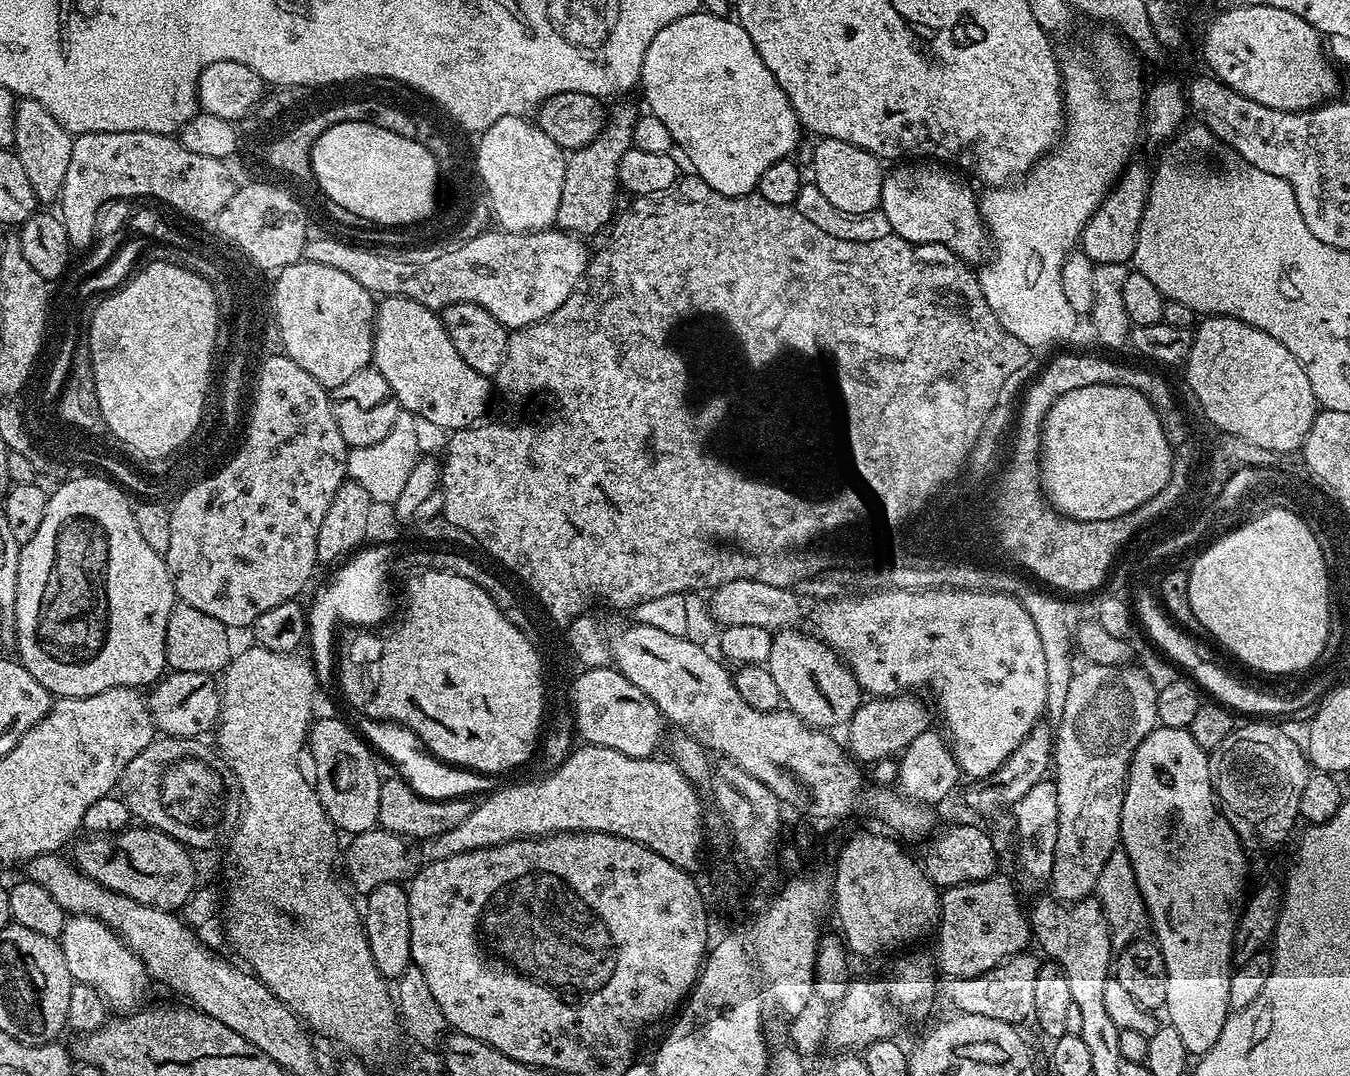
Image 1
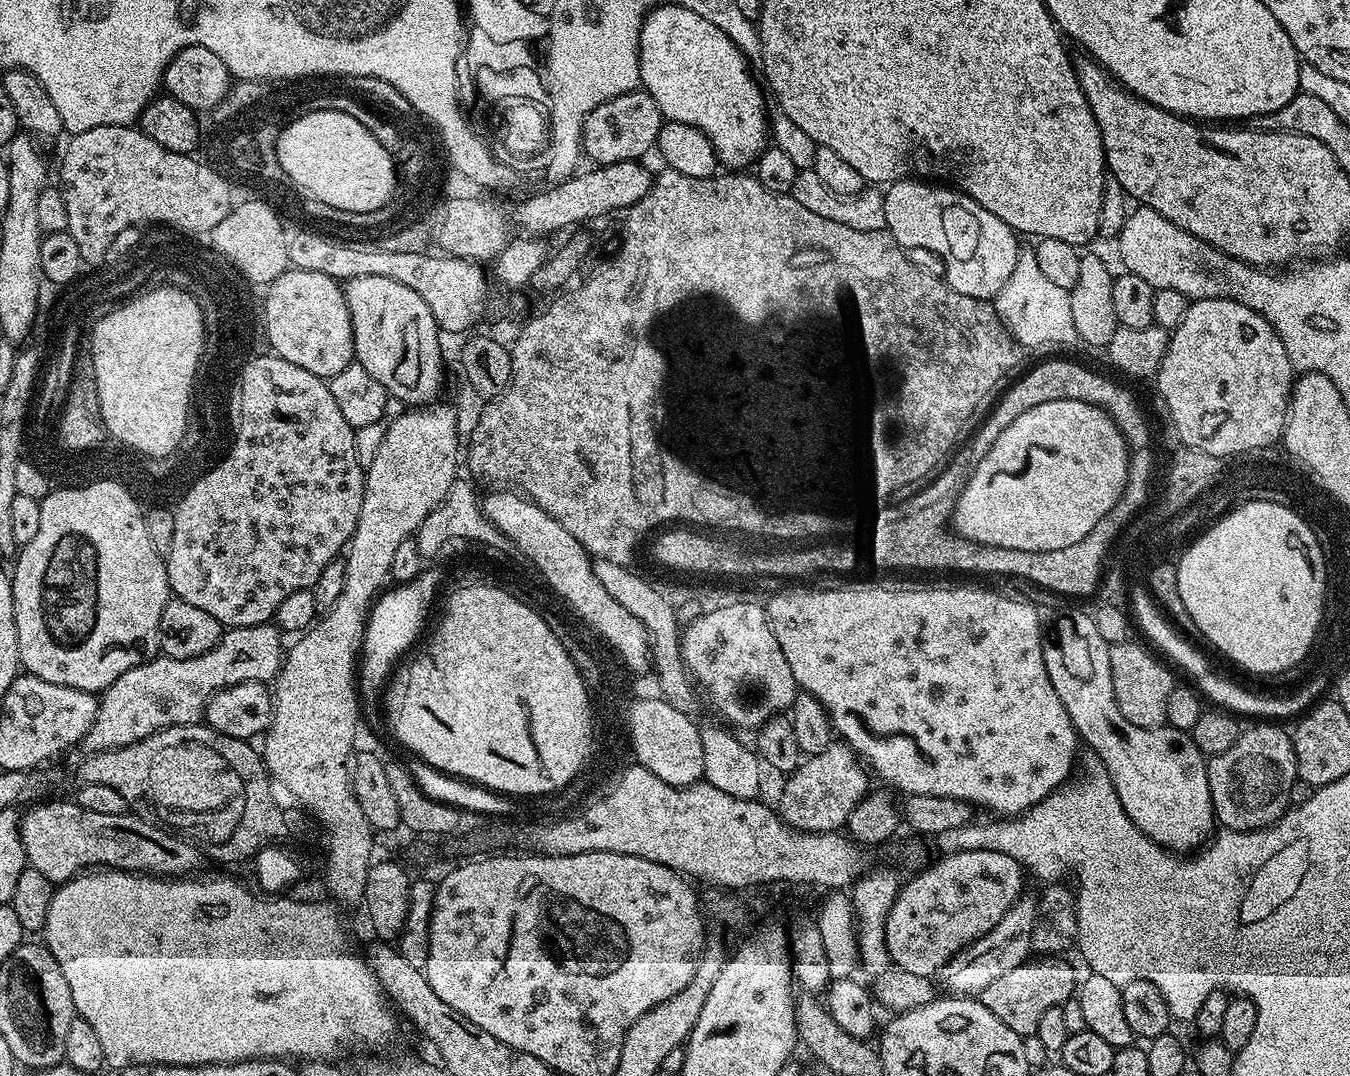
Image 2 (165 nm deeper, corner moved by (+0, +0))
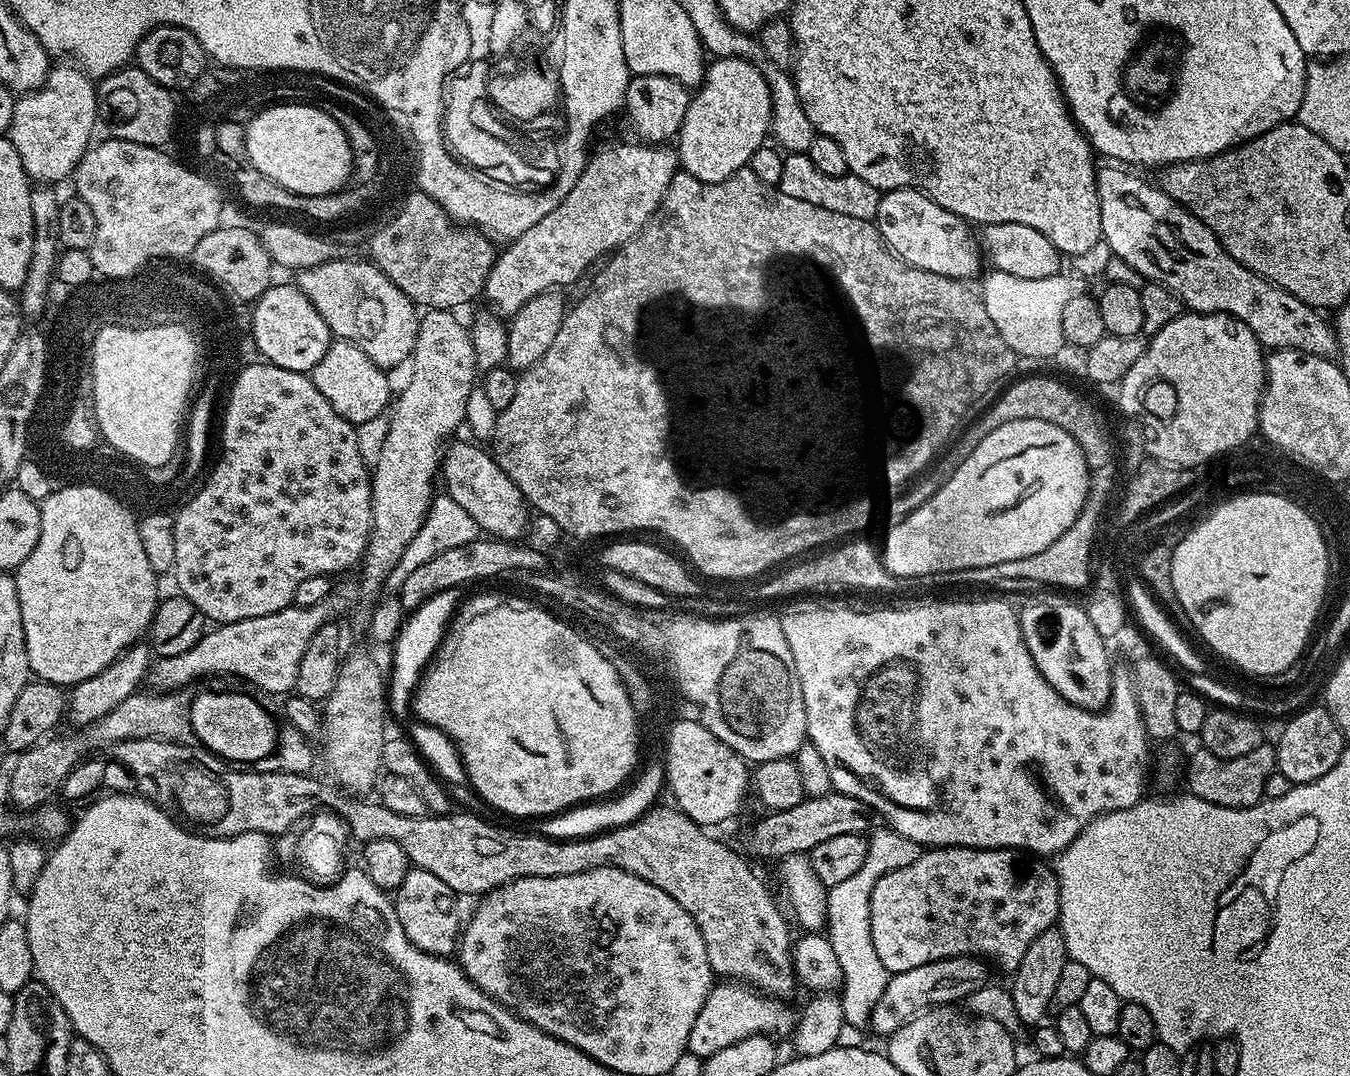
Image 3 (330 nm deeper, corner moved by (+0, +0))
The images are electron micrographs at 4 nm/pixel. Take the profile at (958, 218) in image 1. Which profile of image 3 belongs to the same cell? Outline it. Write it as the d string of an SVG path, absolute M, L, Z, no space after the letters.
M895 188L892 192L883 193L880 197L878 214L874 221L876 228L882 234L882 238L887 240L888 249L900 259L905 260L910 266L930 270L930 274L942 274L946 278L955 280L971 281L972 276L979 277L980 260L982 264L982 244L974 233L973 225L964 220L958 214L938 206L924 192L918 192L910 188Z

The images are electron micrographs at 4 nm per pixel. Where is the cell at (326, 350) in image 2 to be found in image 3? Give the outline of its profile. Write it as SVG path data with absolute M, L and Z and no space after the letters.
M292 282L273 283L262 294L253 312L252 329L254 340L263 352L268 352L270 359L275 360L276 366L282 366L282 370L305 374L311 373L312 368L322 362L322 354L326 354L334 339L322 314L318 314L314 302L310 302L310 298L306 298L306 294Z

